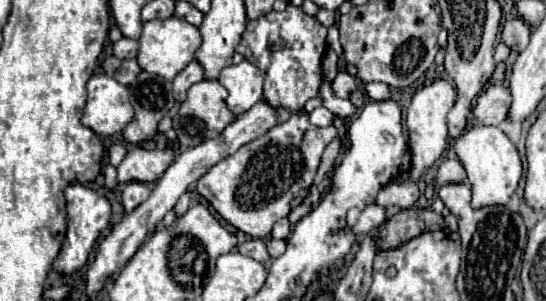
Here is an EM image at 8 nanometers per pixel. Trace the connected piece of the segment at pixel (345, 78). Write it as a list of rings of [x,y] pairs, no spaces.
[[[341,70],[337,74],[337,78],[333,80],[333,94],[339,98],[349,98],[353,90],[357,90],[357,80],[355,76],[351,76],[347,70]]]

